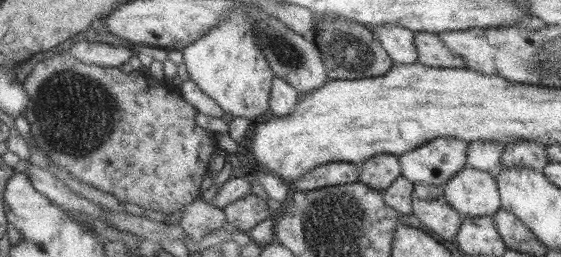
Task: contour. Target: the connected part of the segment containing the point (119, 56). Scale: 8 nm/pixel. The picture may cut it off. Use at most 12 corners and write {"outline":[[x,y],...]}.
{"outline":[[78,42],[67,54],[88,63],[120,68],[136,48],[111,42]]}

